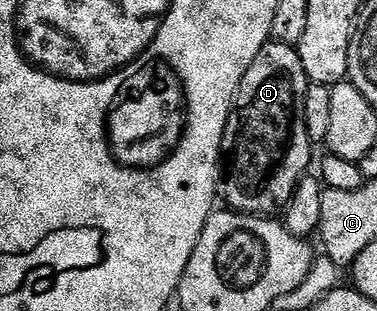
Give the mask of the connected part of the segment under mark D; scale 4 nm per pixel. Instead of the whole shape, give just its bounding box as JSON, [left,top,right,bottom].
[218,42,314,218]

